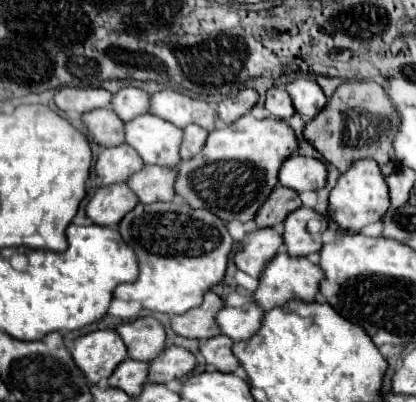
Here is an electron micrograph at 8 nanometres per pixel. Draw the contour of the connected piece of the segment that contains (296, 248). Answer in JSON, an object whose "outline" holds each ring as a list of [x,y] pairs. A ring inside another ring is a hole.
{"outline":[[[302,206],[284,220],[284,246],[292,256],[308,256],[322,250],[322,234],[328,228],[328,218]]]}

